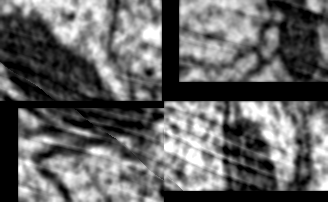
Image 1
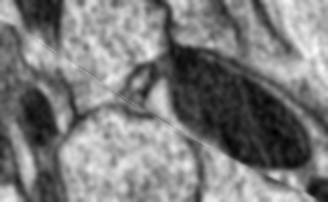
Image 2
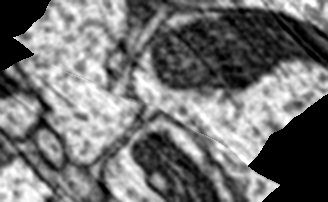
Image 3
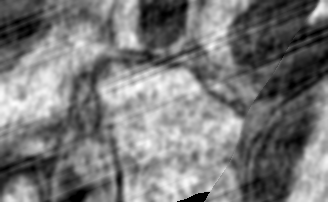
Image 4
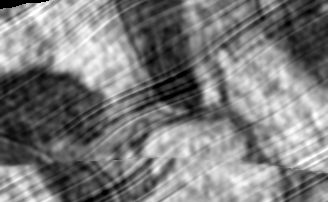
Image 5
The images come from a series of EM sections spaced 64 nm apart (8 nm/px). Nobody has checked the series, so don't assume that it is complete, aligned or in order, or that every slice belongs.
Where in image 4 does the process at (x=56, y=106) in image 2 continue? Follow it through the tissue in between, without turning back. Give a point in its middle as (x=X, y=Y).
(x=89, y=113)

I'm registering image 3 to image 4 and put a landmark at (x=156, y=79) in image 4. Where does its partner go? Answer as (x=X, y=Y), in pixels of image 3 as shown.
(x=116, y=116)

